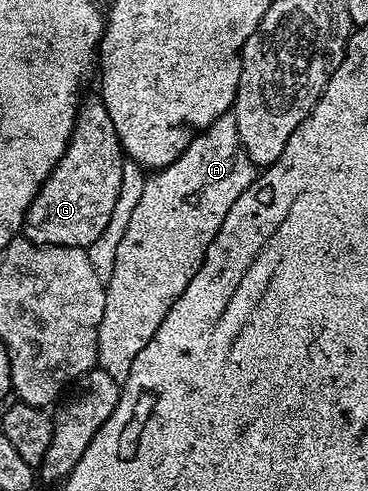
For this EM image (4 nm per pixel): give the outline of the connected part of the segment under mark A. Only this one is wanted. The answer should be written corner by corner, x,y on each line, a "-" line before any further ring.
226,114
217,119
204,132
194,135
187,150
183,150
165,168
156,169
146,179
143,186
143,198
139,198
139,206
135,206
135,210
131,210
131,222
127,222
127,230
123,230
123,238
119,238
119,246
115,250
115,270
105,285
105,305
103,306
103,322
99,326
97,359
100,369
111,374
111,378
115,378
118,382
124,382
127,379
131,370
131,362
135,362
135,354
139,354
139,350
143,350
143,346
147,346
147,342
151,342
151,338
155,338
155,330
159,330
159,326
163,326
163,318
167,318
171,306
175,306
175,302
181,297
183,290
187,290
187,282
191,282
191,278
195,278
199,266
203,266
207,246
211,246
215,234
219,234
219,226
223,226
223,218
227,218
227,210
231,210
231,206
235,206
235,198
239,198
239,194
243,194
243,190
247,190
247,186
251,186
254,178
255,165
250,162
248,154
239,142
239,130
235,126
235,118
232,114

